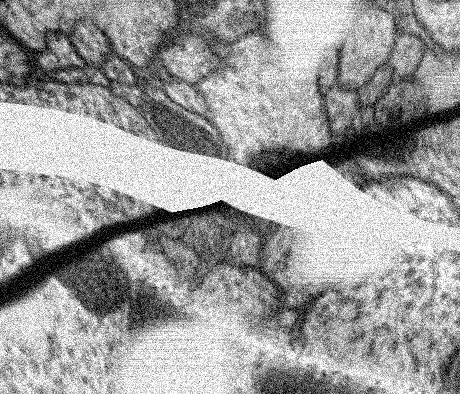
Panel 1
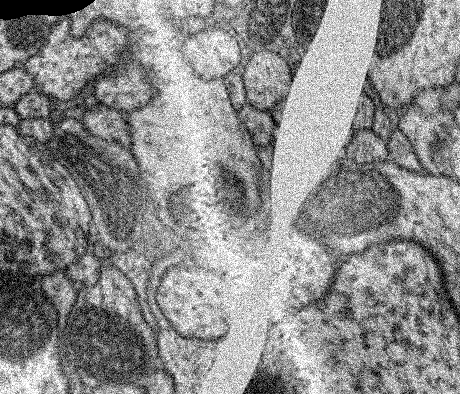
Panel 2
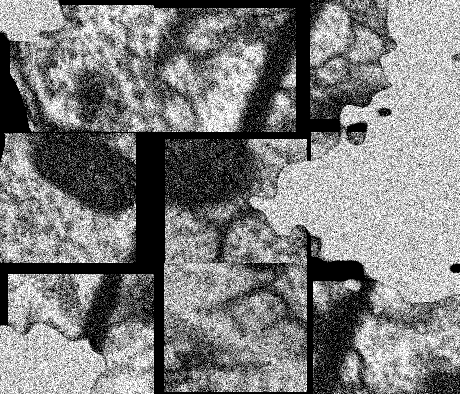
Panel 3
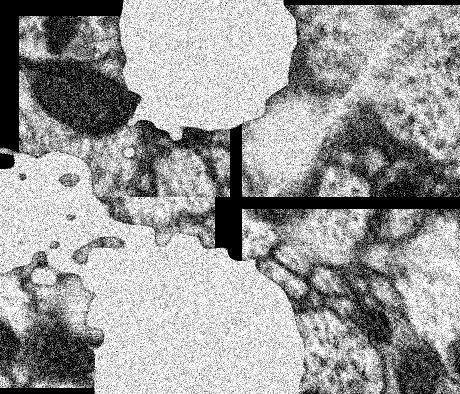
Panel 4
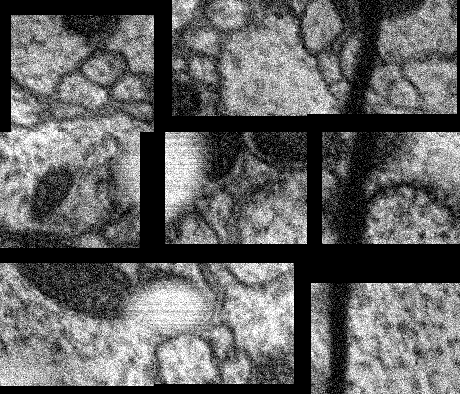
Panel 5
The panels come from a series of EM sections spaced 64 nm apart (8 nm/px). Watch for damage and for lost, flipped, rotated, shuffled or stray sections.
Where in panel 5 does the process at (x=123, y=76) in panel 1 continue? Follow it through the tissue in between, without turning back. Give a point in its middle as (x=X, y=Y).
(x=128, y=88)

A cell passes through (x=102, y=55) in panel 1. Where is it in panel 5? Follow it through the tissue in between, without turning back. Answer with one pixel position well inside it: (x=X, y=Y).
(x=103, y=68)

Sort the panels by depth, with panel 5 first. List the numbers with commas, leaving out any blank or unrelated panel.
5, 4, 3, 2, 1

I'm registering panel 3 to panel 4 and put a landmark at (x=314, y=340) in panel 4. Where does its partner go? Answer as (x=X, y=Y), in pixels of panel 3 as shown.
(x=104, y=15)

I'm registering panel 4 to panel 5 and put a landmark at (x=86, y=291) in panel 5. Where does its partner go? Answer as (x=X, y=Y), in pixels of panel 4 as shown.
(x=87, y=108)

